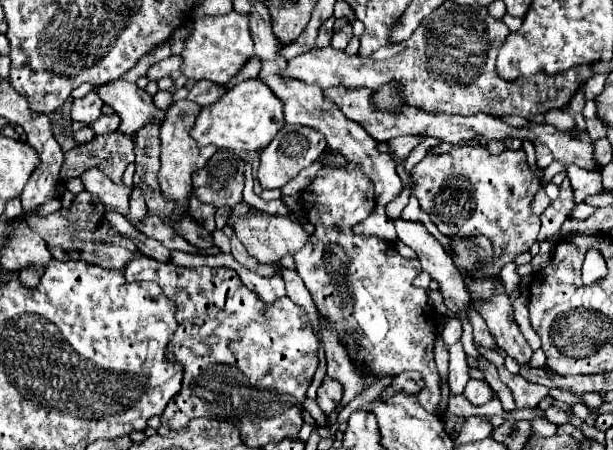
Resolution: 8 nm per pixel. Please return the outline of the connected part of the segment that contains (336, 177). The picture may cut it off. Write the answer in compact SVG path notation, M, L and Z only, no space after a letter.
M355 165L323 167L319 169L311 185L301 193L301 205L303 211L307 213L307 219L315 225L315 233L311 235L307 247L295 253L295 263L297 263L297 273L303 277L305 287L309 289L319 309L321 319L327 321L331 329L337 333L341 345L347 349L357 369L371 373L377 379L395 377L403 371L421 373L425 387L417 393L419 405L427 413L437 415L441 389L439 389L437 365L433 359L433 345L437 339L435 315L431 313L431 307L427 303L425 289L413 287L413 279L421 271L421 265L417 259L401 257L393 247L393 243L387 243L379 237L375 239L355 237L355 233L351 231L355 223L363 221L375 209L375 189L371 185L371 179L361 169L355 169Z

